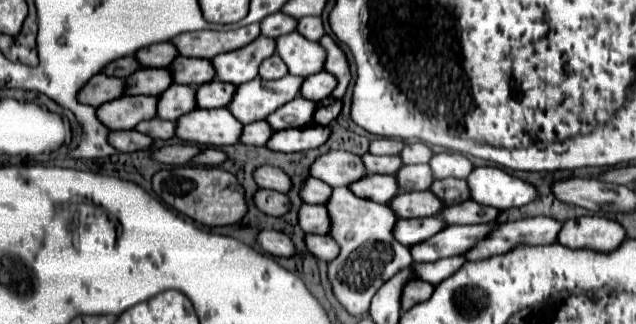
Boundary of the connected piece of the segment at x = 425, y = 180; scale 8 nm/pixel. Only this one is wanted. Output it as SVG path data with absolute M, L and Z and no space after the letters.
M420 164L420 166L404 166L398 174L398 184L400 184L400 192L414 192L414 190L430 190L432 182L434 182L434 174L430 170L428 164Z

